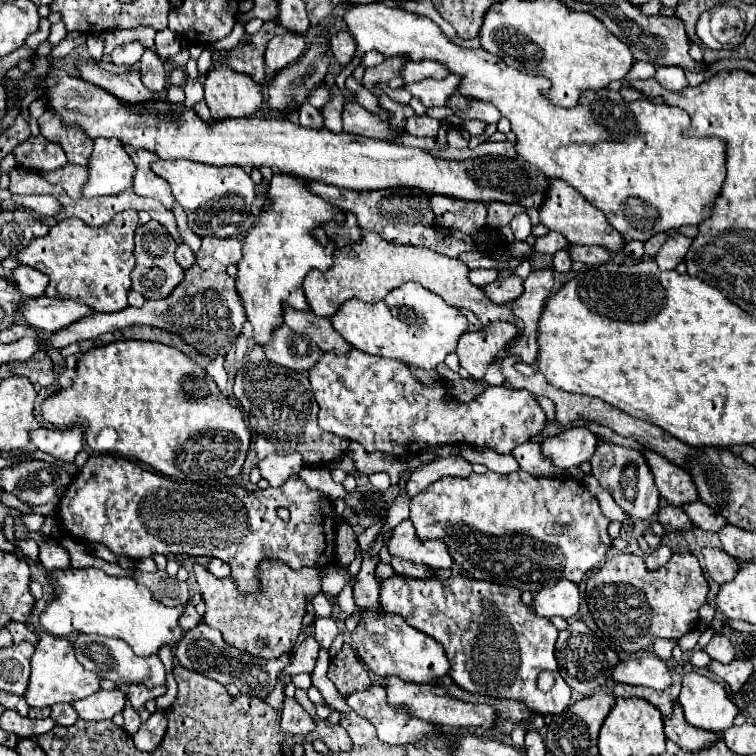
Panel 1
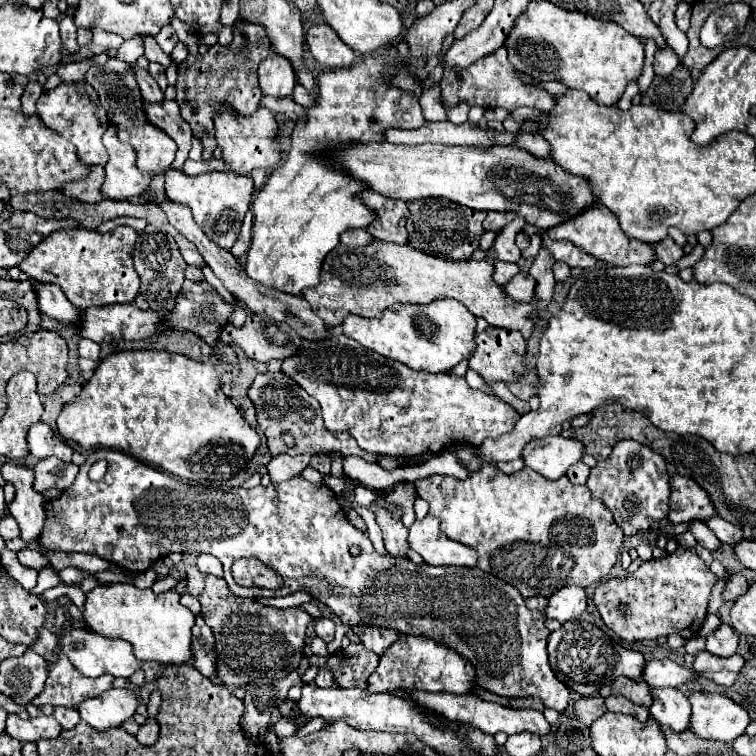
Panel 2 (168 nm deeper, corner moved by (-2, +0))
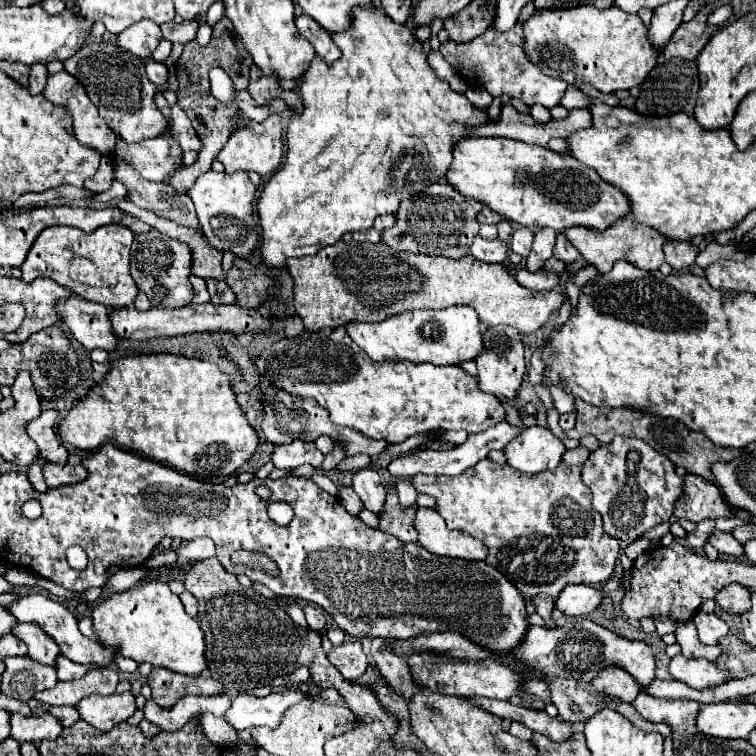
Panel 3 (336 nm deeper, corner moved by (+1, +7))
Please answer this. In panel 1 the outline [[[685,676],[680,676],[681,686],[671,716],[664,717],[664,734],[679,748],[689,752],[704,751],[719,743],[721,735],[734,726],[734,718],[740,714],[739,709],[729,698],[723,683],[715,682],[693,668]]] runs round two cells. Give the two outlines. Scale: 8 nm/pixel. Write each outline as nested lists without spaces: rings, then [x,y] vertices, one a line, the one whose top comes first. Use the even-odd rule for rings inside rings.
[[[693,668],[688,669],[685,676],[680,676],[681,686],[679,687],[676,702],[681,706],[685,719],[693,727],[701,728],[706,731],[716,732],[720,736],[729,727],[734,726],[734,718],[740,714],[739,709],[734,704],[733,699],[729,698],[723,683],[715,682],[703,674],[699,674]]]
[[[678,702],[674,704],[672,715],[664,717],[664,734],[666,739],[675,742],[679,748],[694,753],[715,746],[722,739],[716,732],[689,724]]]

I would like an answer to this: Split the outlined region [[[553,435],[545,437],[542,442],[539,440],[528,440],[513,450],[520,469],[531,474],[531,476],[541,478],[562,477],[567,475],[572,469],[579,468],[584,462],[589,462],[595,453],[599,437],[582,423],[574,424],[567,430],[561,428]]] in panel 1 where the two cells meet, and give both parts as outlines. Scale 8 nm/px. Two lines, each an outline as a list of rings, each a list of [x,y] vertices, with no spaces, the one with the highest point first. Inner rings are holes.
[[[582,423],[574,424],[567,430],[561,428],[559,431],[559,434],[557,430],[542,440],[543,455],[553,462],[556,469],[569,473],[591,460],[599,441],[595,433]]]
[[[528,440],[513,450],[520,469],[531,474],[531,476],[541,478],[562,477],[567,475],[563,469],[556,469],[550,459],[544,457],[542,452],[542,442],[539,440]]]

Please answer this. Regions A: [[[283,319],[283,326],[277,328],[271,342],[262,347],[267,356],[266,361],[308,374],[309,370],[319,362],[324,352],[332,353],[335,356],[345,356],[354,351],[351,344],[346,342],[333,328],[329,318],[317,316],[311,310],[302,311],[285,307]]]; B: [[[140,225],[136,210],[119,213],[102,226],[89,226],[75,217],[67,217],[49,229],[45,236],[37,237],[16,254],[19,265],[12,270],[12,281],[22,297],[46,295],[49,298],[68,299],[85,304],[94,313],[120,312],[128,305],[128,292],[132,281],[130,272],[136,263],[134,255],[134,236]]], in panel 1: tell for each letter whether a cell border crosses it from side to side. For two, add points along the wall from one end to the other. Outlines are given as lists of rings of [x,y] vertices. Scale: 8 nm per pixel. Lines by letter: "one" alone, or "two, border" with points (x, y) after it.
A: two, border (284, 324), (299, 333), (308, 335), (323, 352)
B: two, border (19, 263), (31, 265), (46, 275), (48, 283), (44, 287), (44, 294)

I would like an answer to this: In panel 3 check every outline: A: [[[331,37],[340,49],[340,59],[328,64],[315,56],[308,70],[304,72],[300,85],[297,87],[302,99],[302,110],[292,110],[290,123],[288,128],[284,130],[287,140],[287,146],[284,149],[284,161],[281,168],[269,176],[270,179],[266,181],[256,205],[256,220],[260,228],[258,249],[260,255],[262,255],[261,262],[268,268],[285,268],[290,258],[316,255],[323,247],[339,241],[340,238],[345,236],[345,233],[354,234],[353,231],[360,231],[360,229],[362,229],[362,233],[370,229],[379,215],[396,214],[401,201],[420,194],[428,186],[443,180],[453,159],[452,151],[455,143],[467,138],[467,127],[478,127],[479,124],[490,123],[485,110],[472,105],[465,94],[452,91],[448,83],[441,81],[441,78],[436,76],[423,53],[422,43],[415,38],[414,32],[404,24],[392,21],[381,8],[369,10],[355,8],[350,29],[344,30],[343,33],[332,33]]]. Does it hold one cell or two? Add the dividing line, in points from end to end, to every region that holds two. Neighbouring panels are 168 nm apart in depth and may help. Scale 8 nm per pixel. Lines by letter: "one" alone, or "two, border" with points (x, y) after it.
A: one

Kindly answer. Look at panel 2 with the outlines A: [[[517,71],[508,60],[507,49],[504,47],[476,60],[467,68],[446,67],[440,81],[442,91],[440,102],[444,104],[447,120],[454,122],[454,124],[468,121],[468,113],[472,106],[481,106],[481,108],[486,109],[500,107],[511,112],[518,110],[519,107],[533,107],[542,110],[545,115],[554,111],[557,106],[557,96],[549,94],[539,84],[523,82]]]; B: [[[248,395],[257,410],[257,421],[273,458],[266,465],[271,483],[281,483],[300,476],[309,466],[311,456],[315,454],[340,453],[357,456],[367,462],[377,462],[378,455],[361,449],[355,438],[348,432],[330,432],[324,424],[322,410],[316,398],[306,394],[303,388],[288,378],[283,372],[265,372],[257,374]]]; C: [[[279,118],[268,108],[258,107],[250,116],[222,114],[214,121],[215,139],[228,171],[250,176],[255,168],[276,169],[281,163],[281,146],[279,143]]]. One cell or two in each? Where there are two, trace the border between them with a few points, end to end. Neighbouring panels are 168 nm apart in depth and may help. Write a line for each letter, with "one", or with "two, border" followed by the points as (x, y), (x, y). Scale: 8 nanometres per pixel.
A: two, border (444, 105), (465, 101), (471, 107)
B: two, border (312, 454), (305, 452), (296, 455), (278, 453), (272, 456)
C: one

